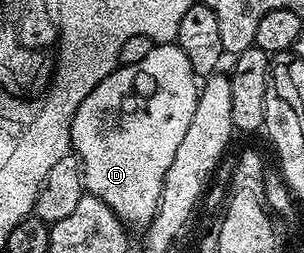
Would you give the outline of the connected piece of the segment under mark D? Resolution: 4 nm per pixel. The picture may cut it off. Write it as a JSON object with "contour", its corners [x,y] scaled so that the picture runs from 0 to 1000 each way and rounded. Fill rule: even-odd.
{"contour":[[[576,170],[513,174],[490,202],[490,217],[477,217],[477,233],[461,233],[451,249],[391,257],[355,304],[332,312],[332,328],[319,328],[319,344],[306,344],[306,360],[293,360],[293,375],[280,375],[280,391],[266,391],[266,423],[253,423],[234,490],[234,581],[266,644],[273,743],[319,787],[332,787],[332,802],[359,814],[391,854],[391,870],[405,877],[408,893],[461,889],[461,897],[480,897],[507,870],[510,842],[523,830],[523,791],[536,767],[549,664],[569,644],[569,613],[582,613],[582,577],[592,573],[595,549],[609,549],[609,518],[622,518],[622,482],[635,474],[635,439],[648,423],[655,356],[648,292],[628,277],[622,233],[609,233],[609,202],[595,202],[586,174]]]}

